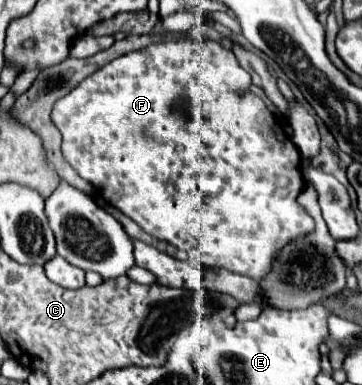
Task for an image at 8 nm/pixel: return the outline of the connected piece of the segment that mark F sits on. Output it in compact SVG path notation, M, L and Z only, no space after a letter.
M167 41L167 43L155 43L145 51L131 51L127 55L121 55L89 75L85 81L79 83L75 91L65 95L61 101L55 103L51 119L59 127L63 135L63 157L67 163L91 185L95 185L97 193L113 207L123 211L127 217L131 217L145 233L151 237L165 241L177 249L183 249L189 253L189 259L195 259L207 267L227 267L235 273L243 273L251 279L261 279L269 273L271 263L281 247L285 247L291 239L303 237L313 231L313 219L307 215L307 211L295 201L297 195L303 191L303 175L299 169L299 151L283 131L283 127L275 121L273 113L267 117L265 103L251 95L247 89L251 85L249 73L237 63L233 51L227 51L221 43L215 41Z

